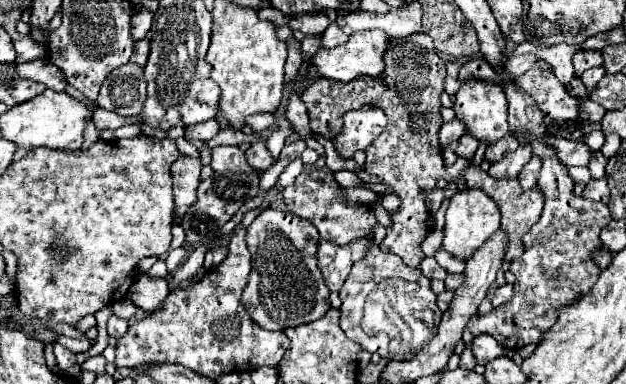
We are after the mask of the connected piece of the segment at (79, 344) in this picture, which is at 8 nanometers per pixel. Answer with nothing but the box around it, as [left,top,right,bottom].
[57,336,91,352]

